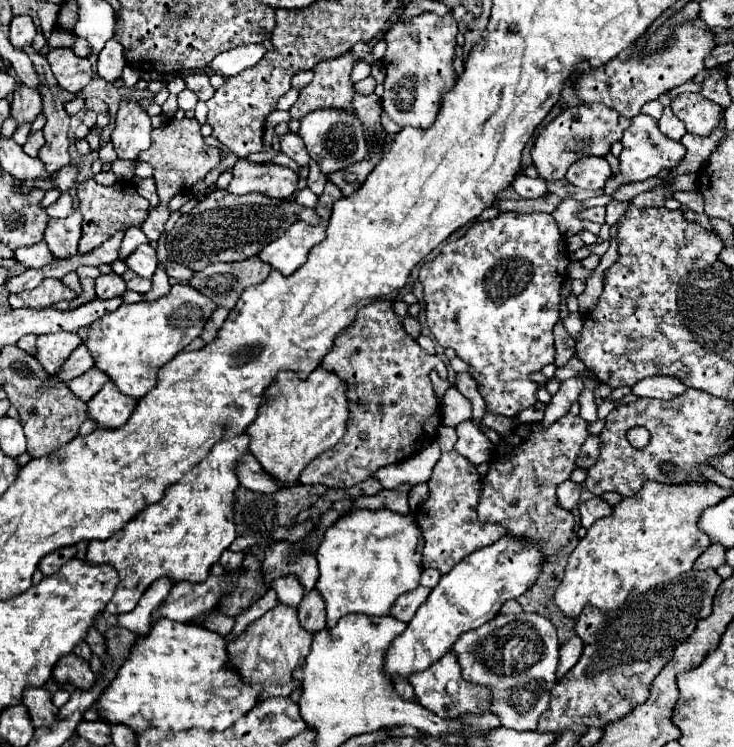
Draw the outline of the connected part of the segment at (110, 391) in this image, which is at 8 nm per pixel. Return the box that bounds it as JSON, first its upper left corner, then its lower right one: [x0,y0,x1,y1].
[89,381,137,429]

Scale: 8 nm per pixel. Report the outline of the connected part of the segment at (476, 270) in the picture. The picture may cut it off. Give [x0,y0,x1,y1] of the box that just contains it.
[419,213,569,417]

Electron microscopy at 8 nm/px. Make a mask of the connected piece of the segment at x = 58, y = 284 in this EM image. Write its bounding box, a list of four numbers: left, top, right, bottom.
[9,279,77,309]

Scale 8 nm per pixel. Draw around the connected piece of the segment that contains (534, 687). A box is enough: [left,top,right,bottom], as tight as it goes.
[453,613,559,731]

